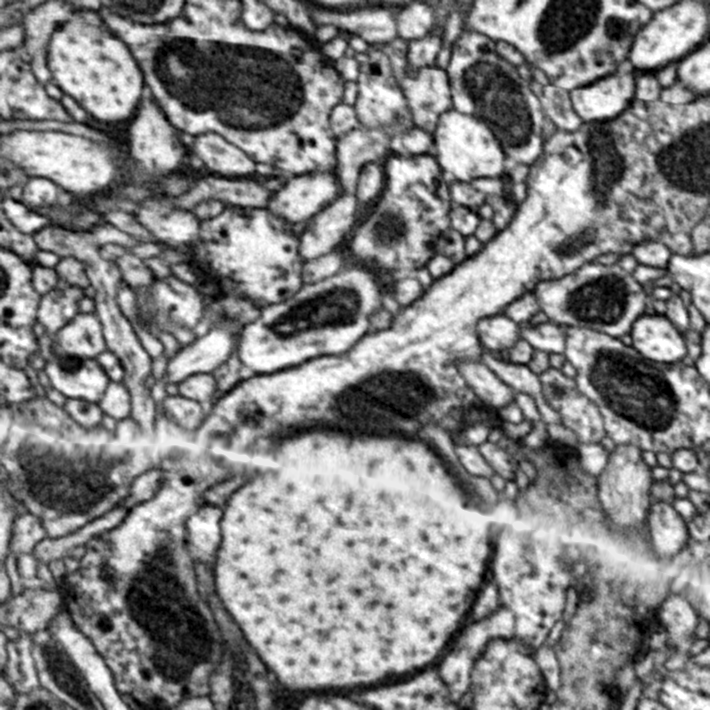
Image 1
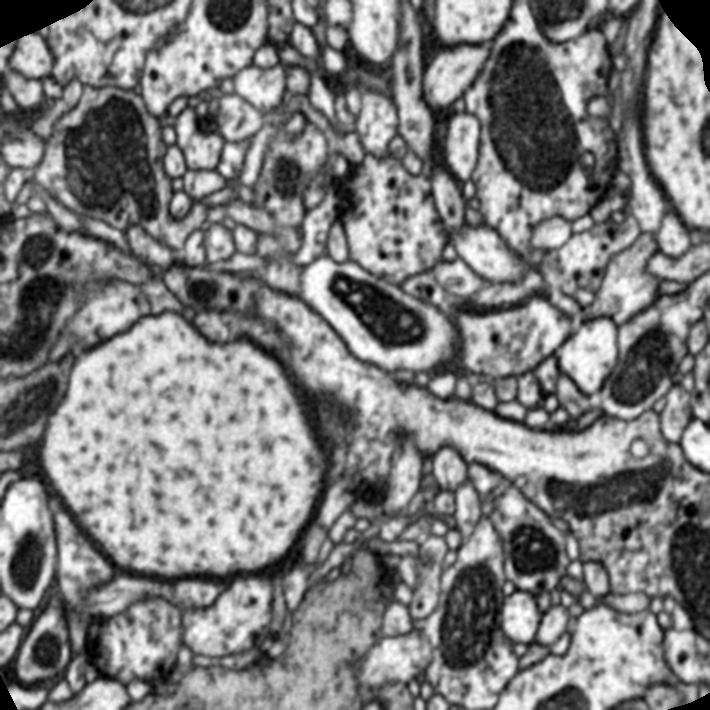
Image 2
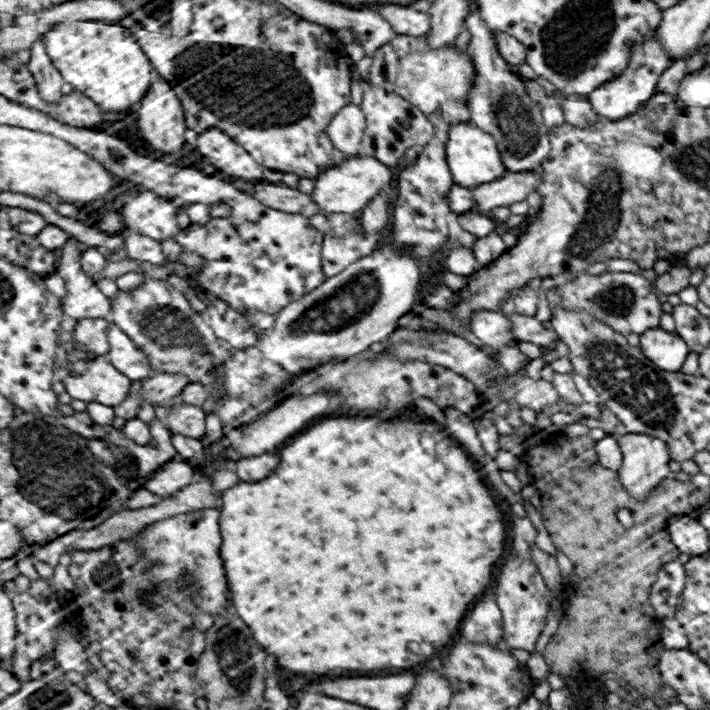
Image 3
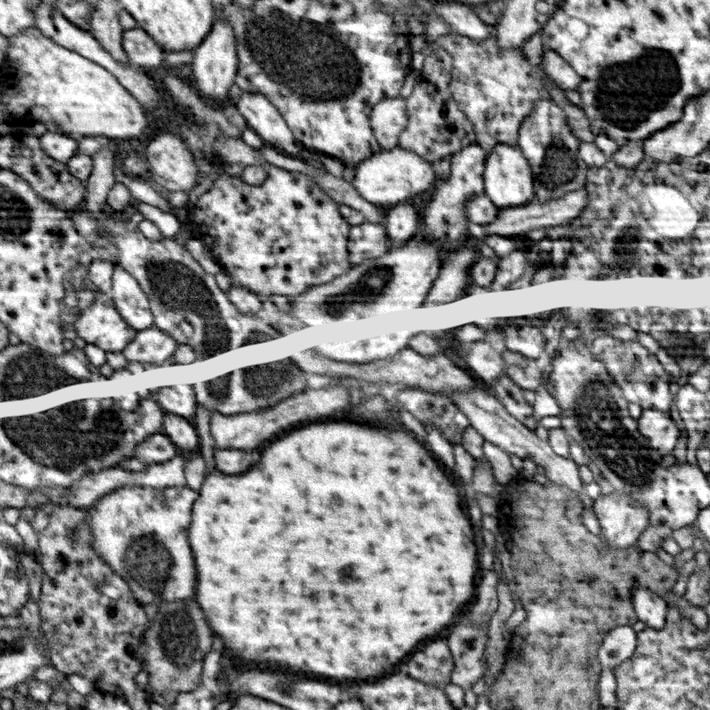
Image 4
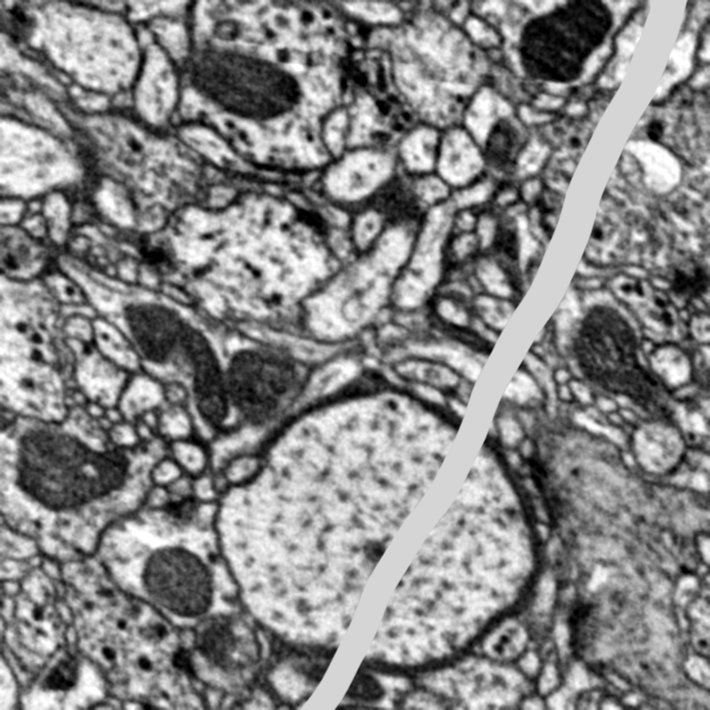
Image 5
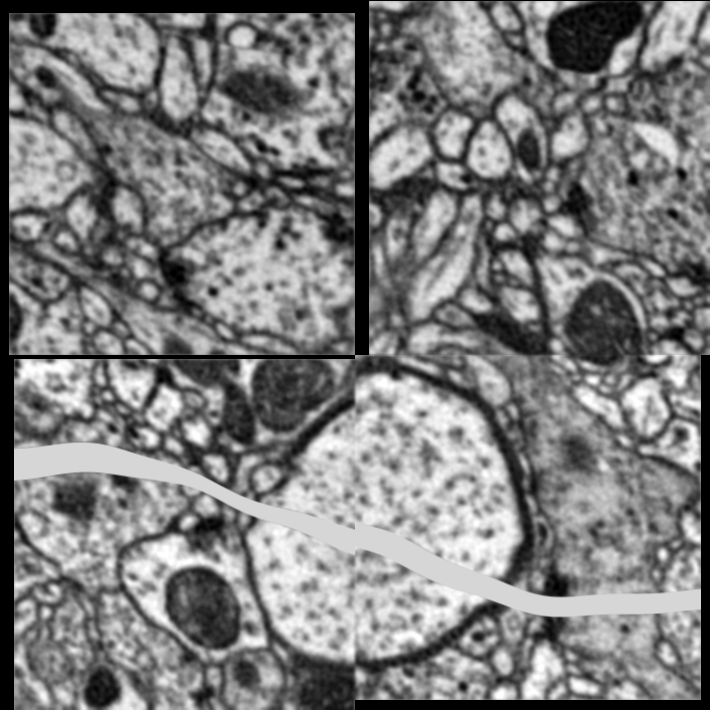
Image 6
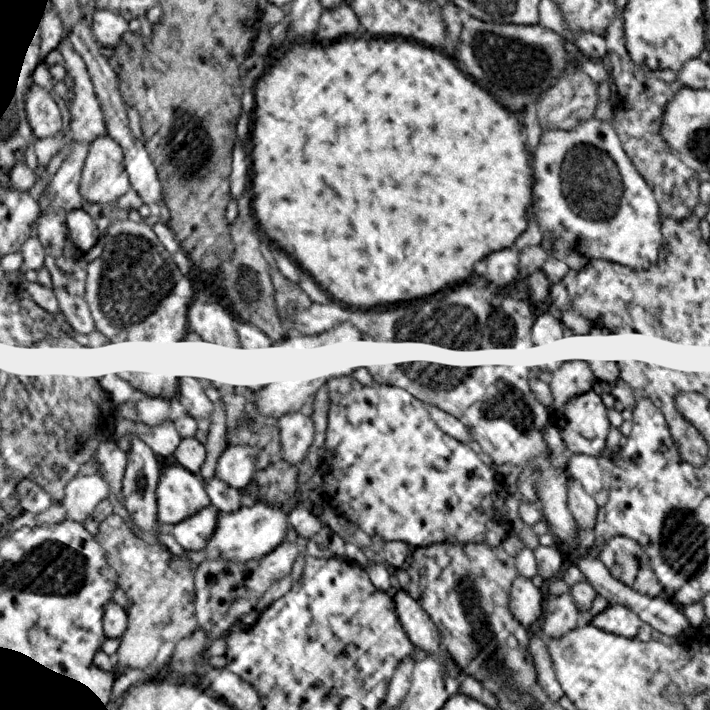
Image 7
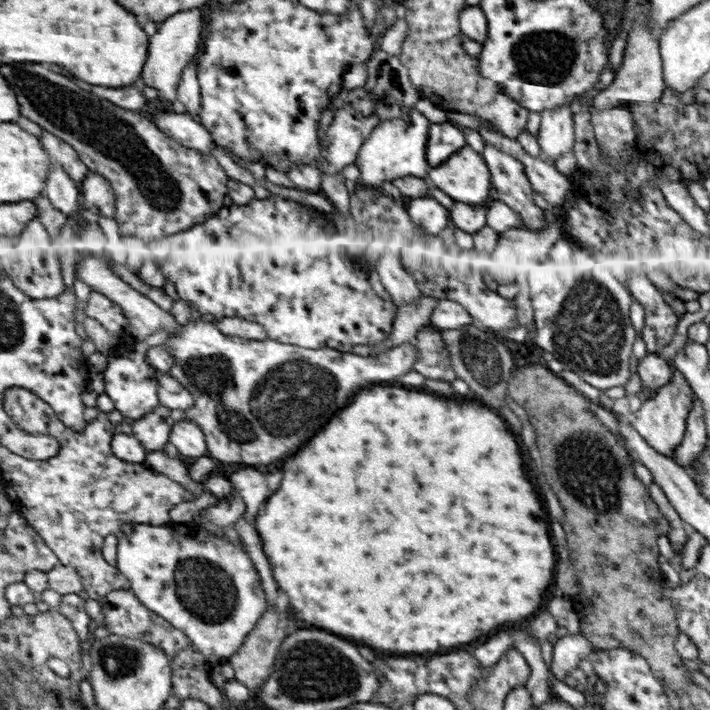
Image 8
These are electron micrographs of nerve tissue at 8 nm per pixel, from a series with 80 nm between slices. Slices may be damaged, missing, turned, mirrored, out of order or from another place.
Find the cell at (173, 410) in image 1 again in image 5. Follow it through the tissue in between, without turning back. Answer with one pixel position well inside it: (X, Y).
(177, 425)

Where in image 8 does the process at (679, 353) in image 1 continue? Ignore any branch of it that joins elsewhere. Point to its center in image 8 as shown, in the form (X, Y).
(654, 373)

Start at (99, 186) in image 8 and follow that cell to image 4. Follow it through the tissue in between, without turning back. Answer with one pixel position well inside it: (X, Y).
(172, 165)

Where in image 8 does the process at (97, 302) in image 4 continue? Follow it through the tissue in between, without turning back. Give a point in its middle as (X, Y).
(130, 382)

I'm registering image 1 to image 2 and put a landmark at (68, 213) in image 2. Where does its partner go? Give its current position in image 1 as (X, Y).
(95, 532)

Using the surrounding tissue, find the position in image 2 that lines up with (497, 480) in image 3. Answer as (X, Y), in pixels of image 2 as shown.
(319, 541)

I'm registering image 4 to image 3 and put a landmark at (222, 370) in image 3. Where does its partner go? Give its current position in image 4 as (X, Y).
(221, 335)

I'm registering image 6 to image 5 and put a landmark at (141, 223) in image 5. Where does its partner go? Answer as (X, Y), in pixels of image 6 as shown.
(164, 237)

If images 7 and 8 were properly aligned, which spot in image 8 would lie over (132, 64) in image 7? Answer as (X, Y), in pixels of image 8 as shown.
(674, 532)

